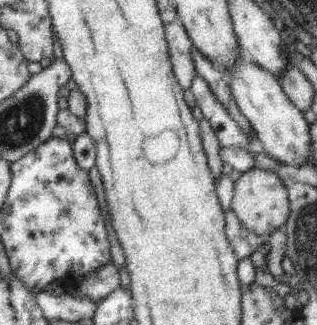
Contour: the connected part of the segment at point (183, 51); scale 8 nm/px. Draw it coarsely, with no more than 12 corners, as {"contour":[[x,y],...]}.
{"contour":[[179,20],[164,26],[173,73],[189,89],[194,46]]}

